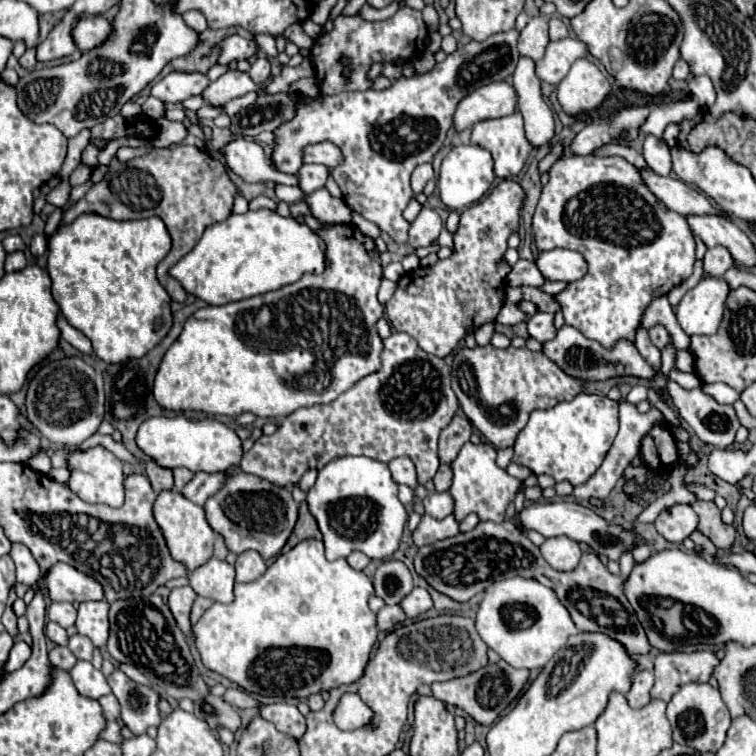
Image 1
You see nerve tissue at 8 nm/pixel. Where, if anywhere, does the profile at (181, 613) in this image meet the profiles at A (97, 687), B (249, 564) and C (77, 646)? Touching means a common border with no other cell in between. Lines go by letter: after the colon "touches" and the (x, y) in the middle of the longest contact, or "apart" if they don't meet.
A: apart
B: apart
C: apart

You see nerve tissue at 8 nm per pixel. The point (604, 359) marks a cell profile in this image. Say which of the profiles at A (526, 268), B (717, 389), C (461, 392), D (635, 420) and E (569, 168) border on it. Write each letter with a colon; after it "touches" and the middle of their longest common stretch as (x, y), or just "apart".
A: apart
B: apart
C: touches (561, 368)
D: apart
E: touches (597, 341)

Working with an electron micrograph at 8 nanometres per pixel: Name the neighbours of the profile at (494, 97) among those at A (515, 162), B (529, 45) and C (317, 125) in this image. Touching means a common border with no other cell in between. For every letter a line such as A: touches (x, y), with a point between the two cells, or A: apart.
A: touches (493, 118)
B: apart
C: touches (468, 93)

